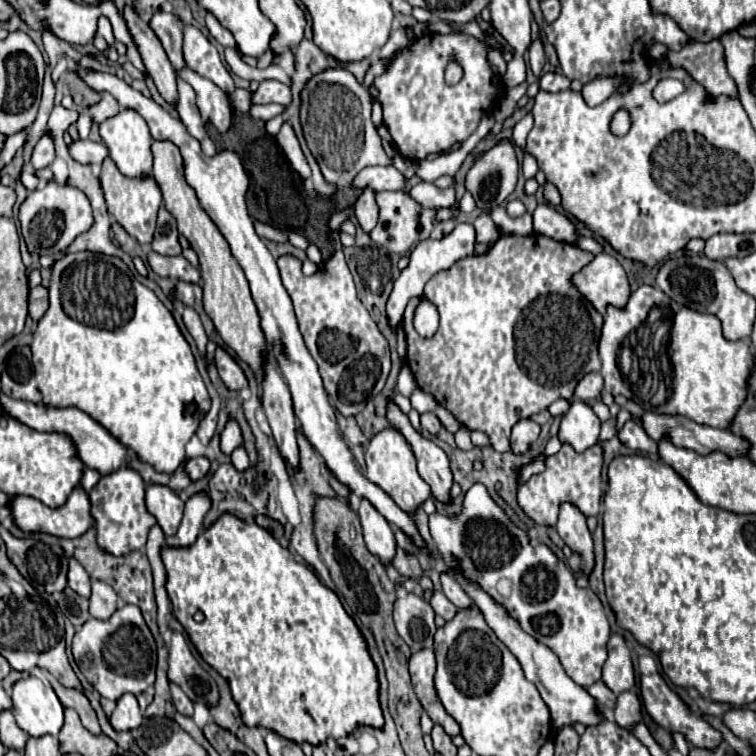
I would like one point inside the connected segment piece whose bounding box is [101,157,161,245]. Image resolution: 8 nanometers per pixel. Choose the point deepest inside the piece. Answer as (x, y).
(134, 203)

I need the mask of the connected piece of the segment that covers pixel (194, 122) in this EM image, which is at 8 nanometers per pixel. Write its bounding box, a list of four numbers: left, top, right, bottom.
[177,79,207,141]

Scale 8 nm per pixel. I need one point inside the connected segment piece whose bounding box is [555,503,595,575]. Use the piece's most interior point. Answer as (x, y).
(571, 526)

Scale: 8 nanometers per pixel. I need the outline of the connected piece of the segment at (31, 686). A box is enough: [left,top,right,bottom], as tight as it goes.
[13,675,63,737]

